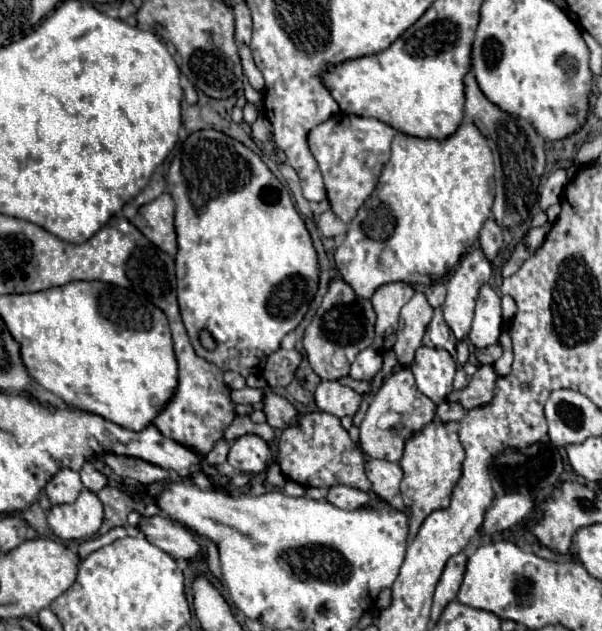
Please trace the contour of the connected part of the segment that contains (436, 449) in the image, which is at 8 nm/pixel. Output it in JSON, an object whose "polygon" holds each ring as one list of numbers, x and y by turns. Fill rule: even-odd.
{"polygon":[[437,419,407,439,399,465,403,469,401,487,405,487,401,489,401,495,403,495,405,511,409,513,409,539,415,537,417,529,431,511,445,509,449,505,451,491,461,477,463,459,465,459,465,451,459,443,457,433,449,431,447,425]]}

